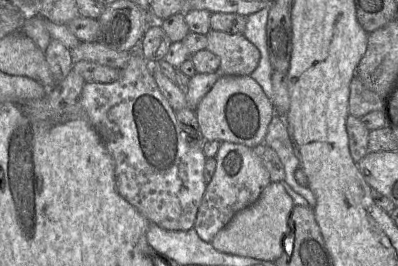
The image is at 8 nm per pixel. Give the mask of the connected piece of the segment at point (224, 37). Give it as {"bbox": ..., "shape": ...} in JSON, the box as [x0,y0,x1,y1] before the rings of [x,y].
{"bbox":[206,30,260,76],"shape":[[[209,30],[206,38],[206,49],[220,59],[222,75],[250,76],[257,68],[260,52],[243,34]]]}

